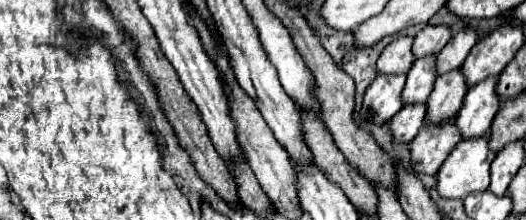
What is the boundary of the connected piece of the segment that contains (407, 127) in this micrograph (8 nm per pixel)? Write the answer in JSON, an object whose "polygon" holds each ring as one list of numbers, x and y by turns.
{"polygon":[[419,104,419,106,403,106,391,118,391,130,393,130,395,142,411,142,417,136,419,128,423,126,425,112,427,112,427,106,425,104]]}

